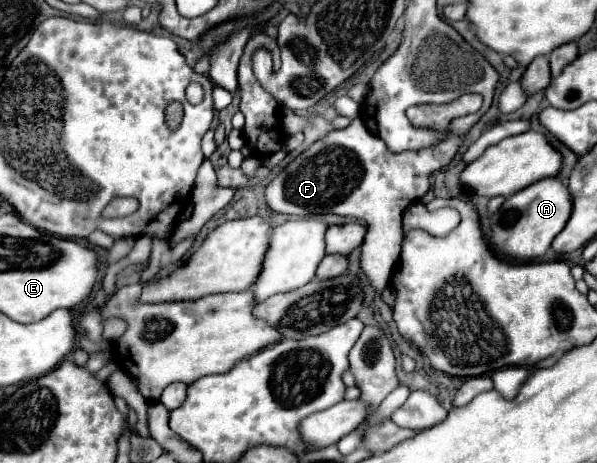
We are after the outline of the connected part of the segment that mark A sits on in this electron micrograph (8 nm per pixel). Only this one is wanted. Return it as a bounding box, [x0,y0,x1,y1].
[489,177,571,261]

